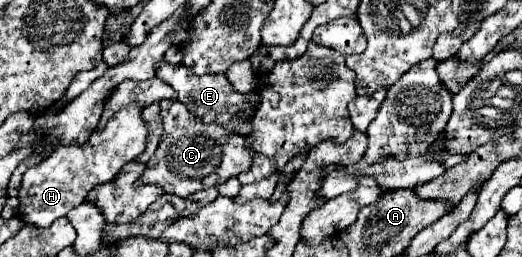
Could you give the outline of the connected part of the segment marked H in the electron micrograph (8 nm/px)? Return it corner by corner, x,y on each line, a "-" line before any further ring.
130,104
114,114
102,132
94,130
84,146
60,146
44,162
26,170
18,192
18,218
38,228
50,226
54,220
66,216
74,206
80,206
96,184
110,182
120,168
126,162
132,162
140,152
144,152
144,148
146,124
142,122
142,110

